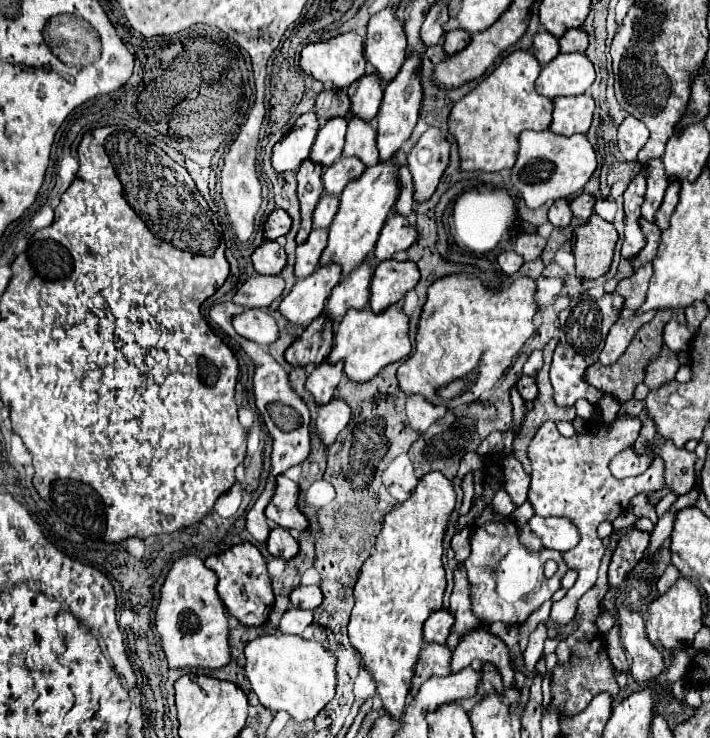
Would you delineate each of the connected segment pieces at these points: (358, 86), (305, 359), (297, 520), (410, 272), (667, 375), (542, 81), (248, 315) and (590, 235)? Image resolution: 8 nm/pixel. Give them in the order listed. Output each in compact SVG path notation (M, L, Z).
M365 72L363 78L355 80L349 88L347 94L351 98L351 112L361 116L363 120L371 120L379 106L381 106L381 78L375 72Z
M321 314L305 332L287 348L285 360L293 366L307 366L325 362L333 348L333 322Z
M279 476L275 496L273 496L273 500L271 500L271 504L267 506L267 512L265 512L267 518L273 520L275 524L279 524L281 528L287 528L287 530L299 530L299 532L307 530L309 520L299 510L297 500L299 500L297 482L289 480L285 476Z
M383 260L377 264L371 280L371 310L381 312L383 308L399 302L419 282L419 270L415 262L405 260Z
M663 346L661 354L657 360L653 360L649 366L647 366L647 376L645 376L645 386L649 390L657 390L659 386L671 382L677 374L677 368L679 368L679 362L677 362L677 354L669 350L667 346Z
M559 54L543 66L537 78L537 92L547 98L579 96L591 88L595 70L585 54Z
M261 308L245 310L237 318L233 318L233 328L243 338L249 338L261 346L269 346L271 342L275 342L275 338L279 338L279 328L275 318Z
M597 214L585 224L575 226L575 274L581 280L595 280L609 272L613 250L617 244L617 230L611 222Z

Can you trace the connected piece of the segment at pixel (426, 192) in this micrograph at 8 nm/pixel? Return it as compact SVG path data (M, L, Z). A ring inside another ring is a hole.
M429 128L407 156L407 166L415 184L415 202L425 202L431 198L447 164L449 142L439 128Z

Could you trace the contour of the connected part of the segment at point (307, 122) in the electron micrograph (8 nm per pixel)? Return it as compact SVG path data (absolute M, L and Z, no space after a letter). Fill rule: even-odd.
M313 112L299 116L291 132L273 146L273 158L271 158L273 168L279 172L297 170L301 162L311 154L311 146L315 142L317 130L319 130L319 122Z

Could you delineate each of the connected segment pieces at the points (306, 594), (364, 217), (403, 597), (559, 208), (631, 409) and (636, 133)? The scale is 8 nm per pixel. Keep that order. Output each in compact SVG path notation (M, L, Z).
M297 586L291 592L291 604L305 610L315 610L323 602L323 592L319 586Z
M393 154L387 162L377 162L377 166L365 168L363 174L351 180L349 186L341 192L339 210L329 226L329 244L323 250L321 264L337 262L343 268L343 274L349 274L367 254L373 252L379 232L395 206L395 198L399 196L399 164L397 154Z
M439 472L427 474L417 484L411 498L399 504L397 508L393 508L385 516L383 528L377 536L375 550L361 566L361 574L353 590L355 608L349 620L349 642L359 652L361 664L365 666L365 670L371 672L377 686L375 690L383 702L383 710L393 720L401 720L401 714L405 708L405 700L409 694L411 678L413 678L413 666L423 646L423 622L429 618L429 614L441 610L443 592L445 592L445 568L441 562L443 536L445 536L449 514L453 512L453 508L455 508L455 492L451 482Z
M559 200L559 202L553 202L553 206L549 208L549 222L557 228L565 228L571 224L571 218L573 218L573 212L569 208L569 202L567 200Z
M631 398L629 402L623 402L621 404L621 410L618 411L618 415L638 417L641 414L641 410L643 410L643 402Z
M627 116L619 126L617 138L619 138L619 150L625 156L625 160L637 160L637 152L645 146L649 130L635 116Z

